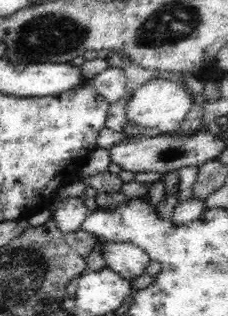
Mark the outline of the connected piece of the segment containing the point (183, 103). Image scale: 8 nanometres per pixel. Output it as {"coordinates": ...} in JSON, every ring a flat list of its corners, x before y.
{"coordinates":[[153,78,143,85,136,86,127,105,125,105,128,123,136,124,136,127,158,127,162,134,175,134,184,121,188,109,194,105,191,92,186,90,180,82,168,81,168,79]]}

